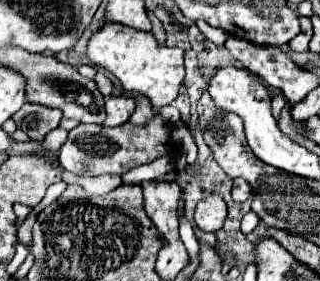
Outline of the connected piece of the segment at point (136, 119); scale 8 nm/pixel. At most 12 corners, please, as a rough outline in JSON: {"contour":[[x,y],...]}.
{"contour":[[139,92],[129,96],[136,106],[129,122],[147,124],[153,118],[151,102]]}

